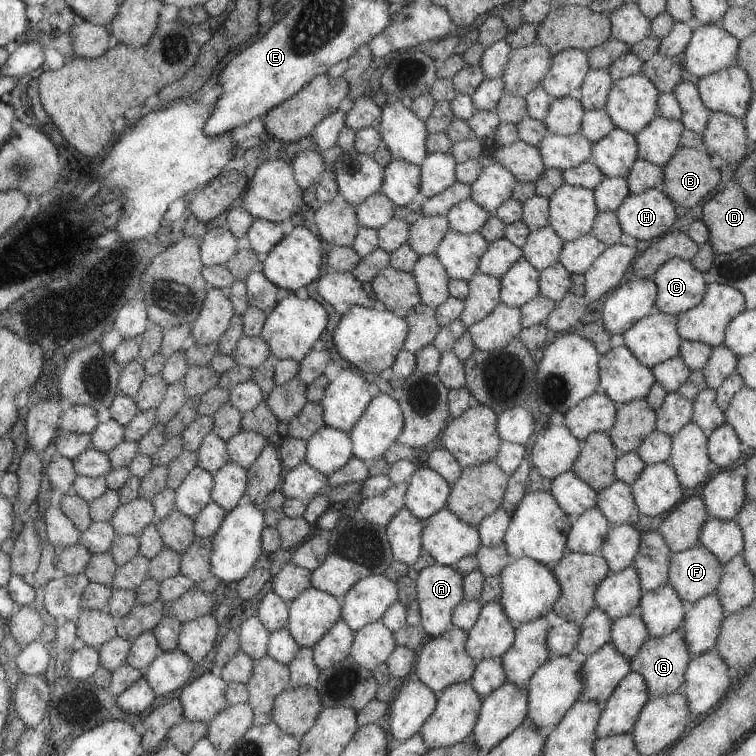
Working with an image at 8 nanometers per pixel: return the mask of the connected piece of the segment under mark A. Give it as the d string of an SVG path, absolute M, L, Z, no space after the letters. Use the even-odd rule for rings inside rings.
M435 563L420 570L414 578L418 604L419 622L429 636L439 636L451 624L453 609L464 599L462 593L462 576L453 568Z

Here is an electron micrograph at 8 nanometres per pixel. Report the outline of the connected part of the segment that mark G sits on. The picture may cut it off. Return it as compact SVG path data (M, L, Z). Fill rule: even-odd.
M677 627L663 636L648 636L635 653L635 656L630 660L630 670L643 677L648 698L652 699L679 690L684 679L687 663L691 659L692 656L687 650L684 641L683 629Z

